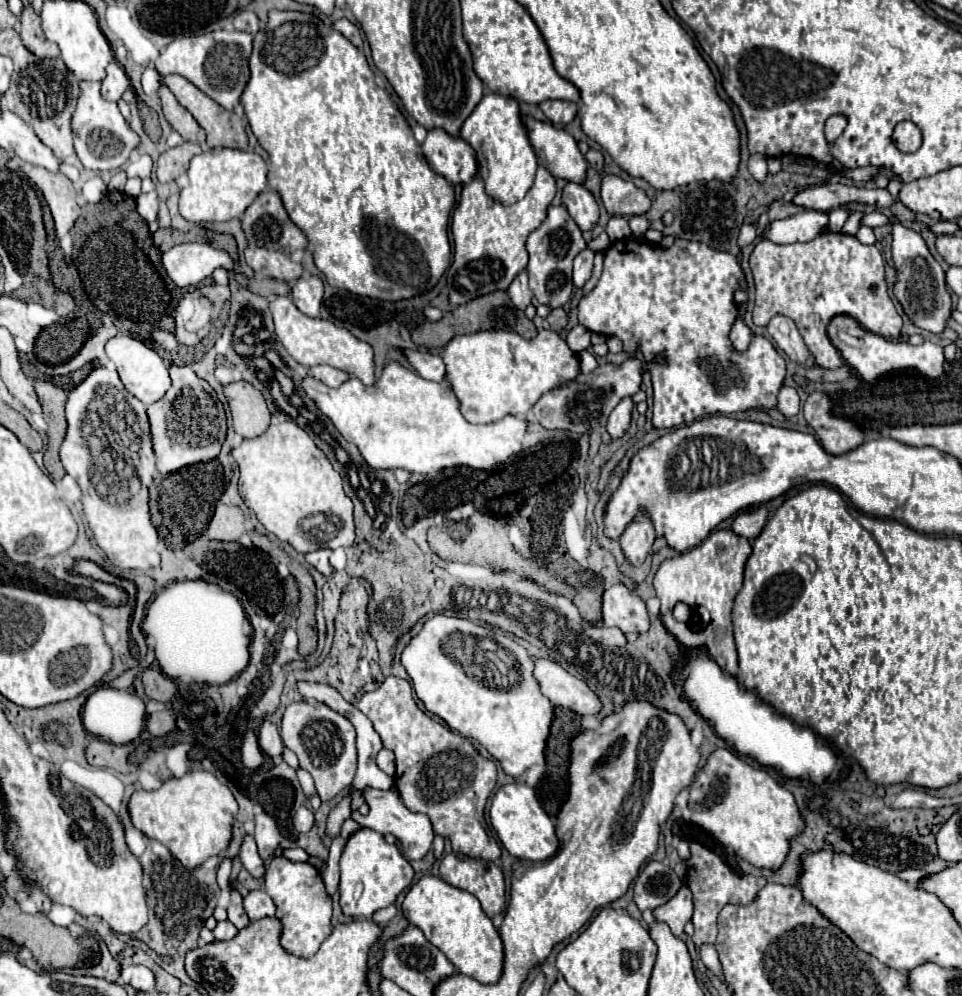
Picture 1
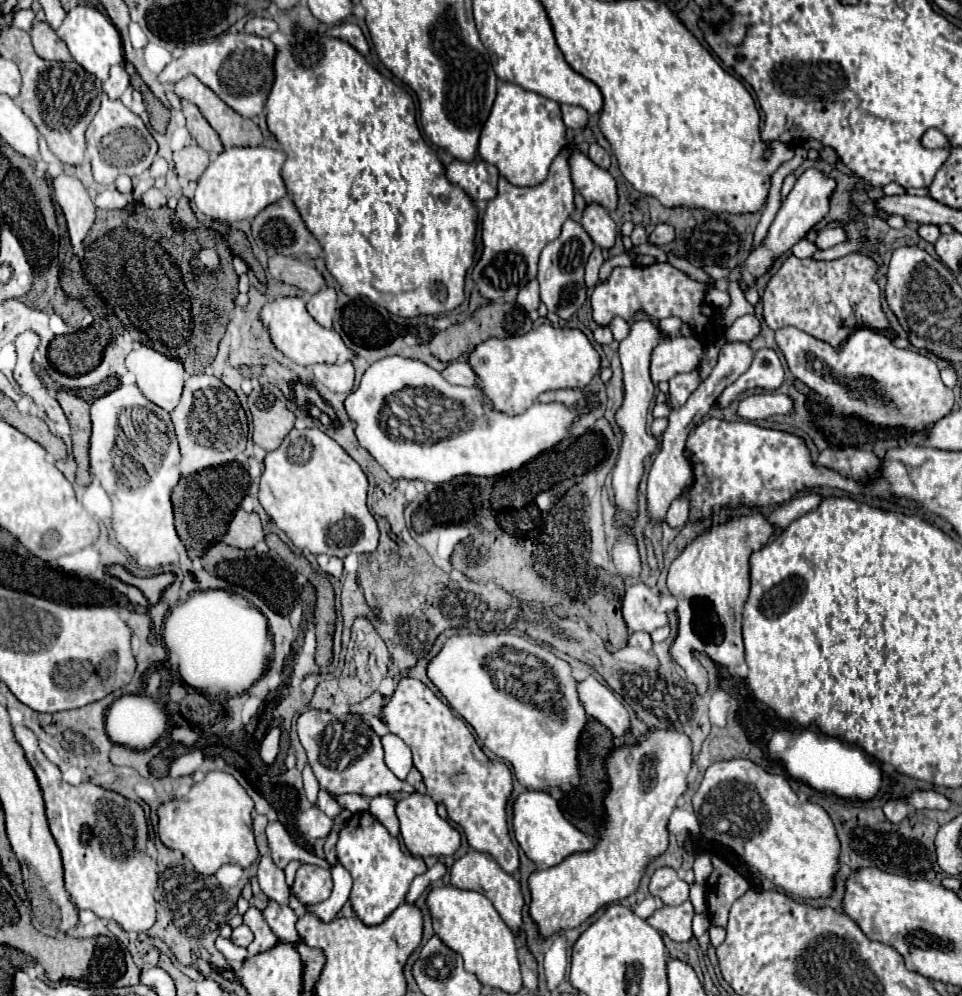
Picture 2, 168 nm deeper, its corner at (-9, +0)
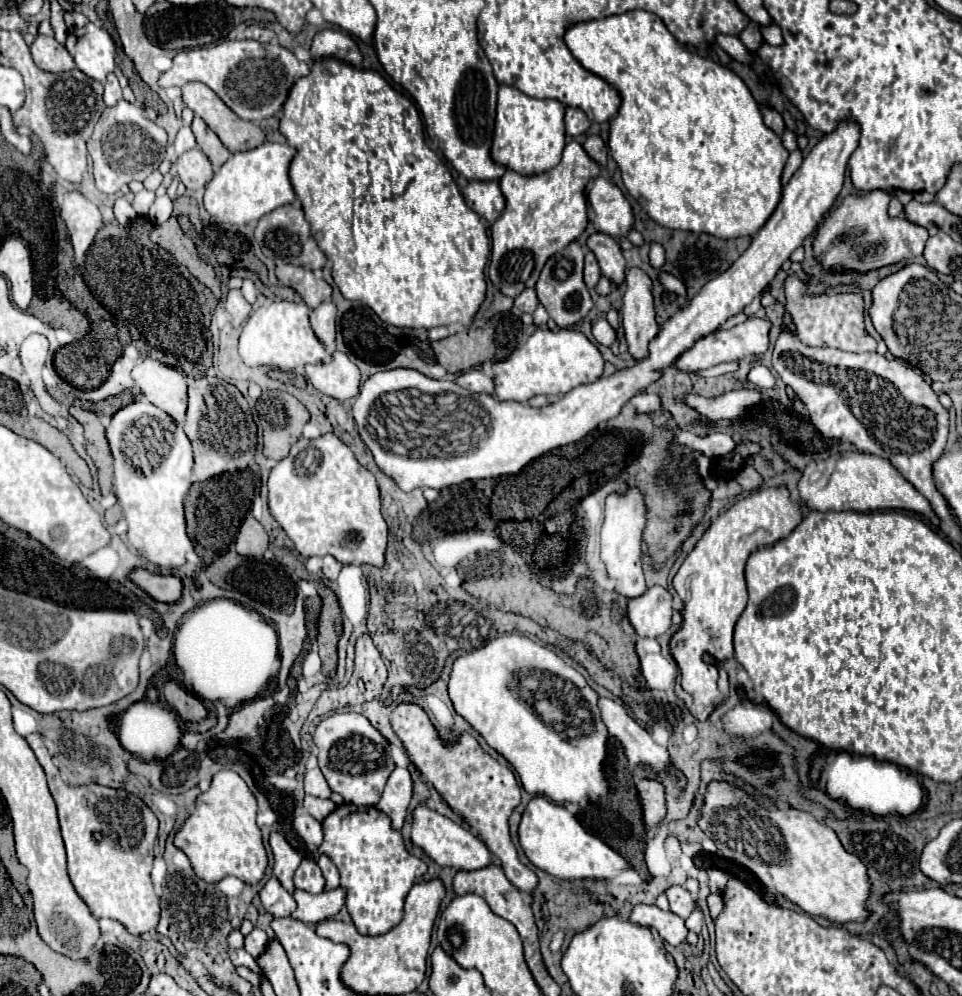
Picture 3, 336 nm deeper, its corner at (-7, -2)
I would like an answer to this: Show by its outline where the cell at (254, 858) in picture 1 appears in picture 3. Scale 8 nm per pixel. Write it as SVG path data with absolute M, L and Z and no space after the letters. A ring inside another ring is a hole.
M270 878L266 882L266 886L260 892L260 900L266 908L268 914L272 914L274 918L286 918L296 910L296 900L292 898L290 892L286 892L282 888L282 884L278 884L278 880Z

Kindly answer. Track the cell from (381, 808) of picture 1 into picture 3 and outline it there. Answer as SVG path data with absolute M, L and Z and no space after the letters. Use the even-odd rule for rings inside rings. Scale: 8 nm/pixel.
M422 804L414 810L414 816L412 816L412 842L416 846L420 846L440 866L452 866L456 870L480 870L480 868L492 864L490 850L486 848L486 844L476 834L466 830L458 822L430 810L426 804Z

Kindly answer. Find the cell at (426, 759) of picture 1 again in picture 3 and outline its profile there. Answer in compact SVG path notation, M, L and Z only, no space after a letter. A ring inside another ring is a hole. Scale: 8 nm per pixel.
M400 704L394 708L392 730L404 744L410 760L422 772L422 776L432 782L432 786L442 794L450 808L470 828L478 830L492 856L500 862L506 878L518 890L532 894L538 886L538 876L520 862L508 834L508 818L520 804L520 786L512 770L488 756L470 734L462 734L454 748L446 748L446 744L438 740L438 732L434 732L434 726L430 724L426 712L422 712L422 708L418 708L416 704Z

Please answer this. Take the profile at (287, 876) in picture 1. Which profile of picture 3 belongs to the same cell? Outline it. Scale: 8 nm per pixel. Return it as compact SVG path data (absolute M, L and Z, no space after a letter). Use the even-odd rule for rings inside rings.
M302 860L302 864L294 874L294 884L298 890L310 892L310 894L324 892L324 880L318 864L314 860Z

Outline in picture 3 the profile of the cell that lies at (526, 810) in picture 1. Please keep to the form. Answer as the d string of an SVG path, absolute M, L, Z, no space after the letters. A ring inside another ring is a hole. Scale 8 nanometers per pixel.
M542 796L532 798L526 806L518 834L526 858L536 868L552 874L558 880L610 880L630 868L630 864L616 850L612 850L606 842L590 834L574 814Z

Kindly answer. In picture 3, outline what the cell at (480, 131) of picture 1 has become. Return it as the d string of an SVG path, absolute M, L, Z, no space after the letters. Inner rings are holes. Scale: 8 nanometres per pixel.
M502 84L498 90L498 114L492 142L492 158L520 174L542 174L560 162L566 144L564 132L566 106L558 100L526 96L514 86Z

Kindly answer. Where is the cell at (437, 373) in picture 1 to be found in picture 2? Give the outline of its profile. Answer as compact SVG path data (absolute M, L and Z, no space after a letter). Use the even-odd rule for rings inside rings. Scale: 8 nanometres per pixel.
M454 360L442 370L442 376L450 384L460 384L460 386L476 386L476 374L464 360Z

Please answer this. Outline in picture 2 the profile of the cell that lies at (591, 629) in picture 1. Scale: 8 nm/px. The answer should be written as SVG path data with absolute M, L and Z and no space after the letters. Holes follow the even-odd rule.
M646 632L630 634L630 640L628 640L628 644L632 644L632 646L640 646L642 650L650 650L650 648L652 648L652 640L650 640L650 636L648 636Z

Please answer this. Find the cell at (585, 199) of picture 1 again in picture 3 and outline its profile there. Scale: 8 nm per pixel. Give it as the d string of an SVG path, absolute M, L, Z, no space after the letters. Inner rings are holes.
M598 232L598 234L592 234L588 238L588 248L594 252L602 274L612 284L620 286L624 282L624 274L626 274L626 260L622 256L618 242L612 236Z

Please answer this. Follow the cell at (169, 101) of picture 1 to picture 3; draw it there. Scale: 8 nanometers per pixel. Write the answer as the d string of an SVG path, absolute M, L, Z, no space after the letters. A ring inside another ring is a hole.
M198 116L194 118L192 132L196 136L198 148L210 158L210 162L214 164L214 168L220 168L230 158L230 152L224 148L224 144L220 142L220 138L206 126L206 122L202 118L198 118Z

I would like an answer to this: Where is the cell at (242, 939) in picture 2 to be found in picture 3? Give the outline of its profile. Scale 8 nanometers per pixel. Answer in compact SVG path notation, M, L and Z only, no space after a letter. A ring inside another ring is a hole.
M254 928L254 930L244 938L244 950L248 950L248 954L254 956L254 958L260 958L260 956L266 952L268 944L270 944L270 938L268 938L268 934L266 934L264 930L260 930L260 928Z

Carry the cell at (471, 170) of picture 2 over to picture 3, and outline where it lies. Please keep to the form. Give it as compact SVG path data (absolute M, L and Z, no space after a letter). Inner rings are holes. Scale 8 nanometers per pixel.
M468 182L468 186L462 188L462 194L466 204L488 224L494 224L506 208L506 198L502 196L498 182Z

